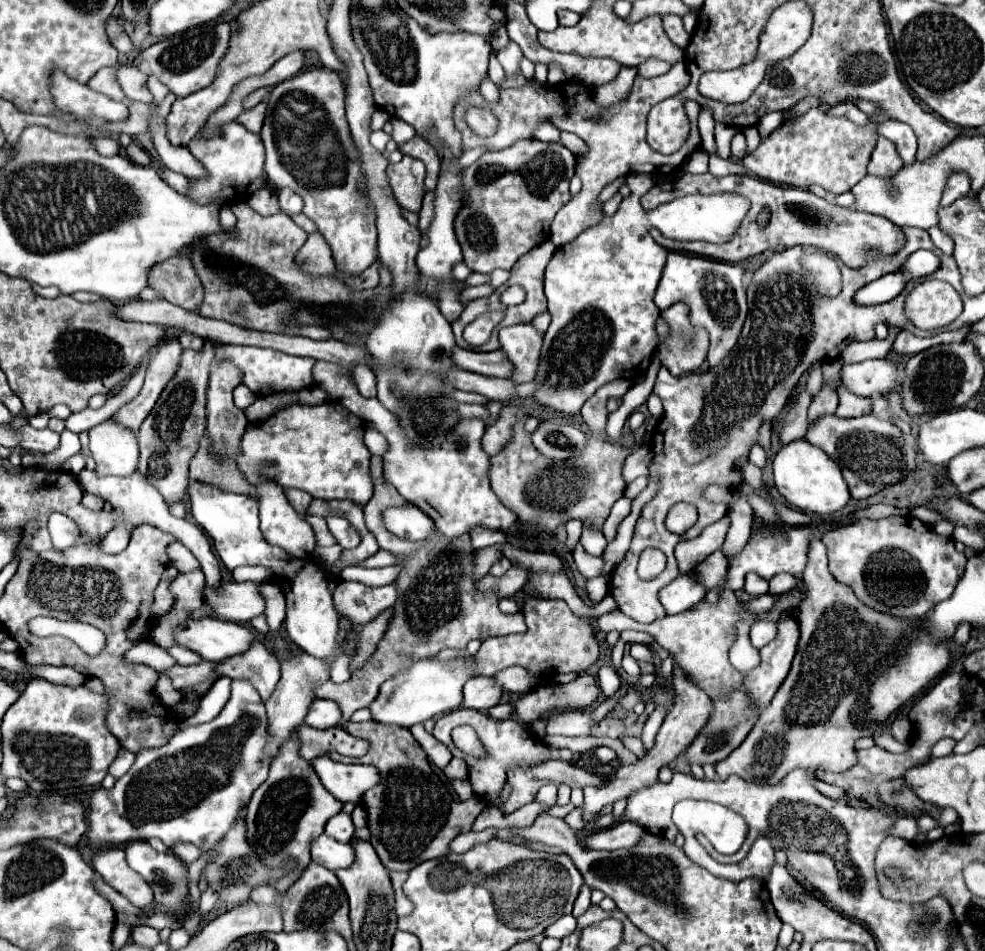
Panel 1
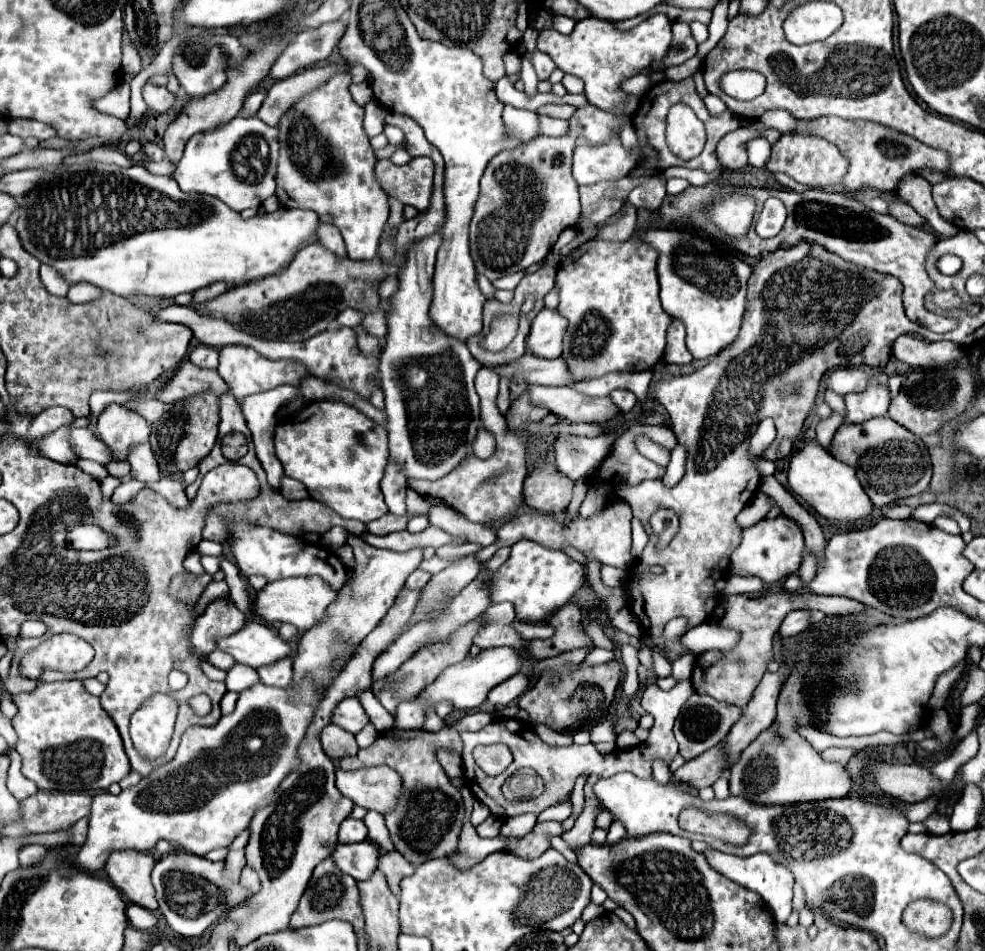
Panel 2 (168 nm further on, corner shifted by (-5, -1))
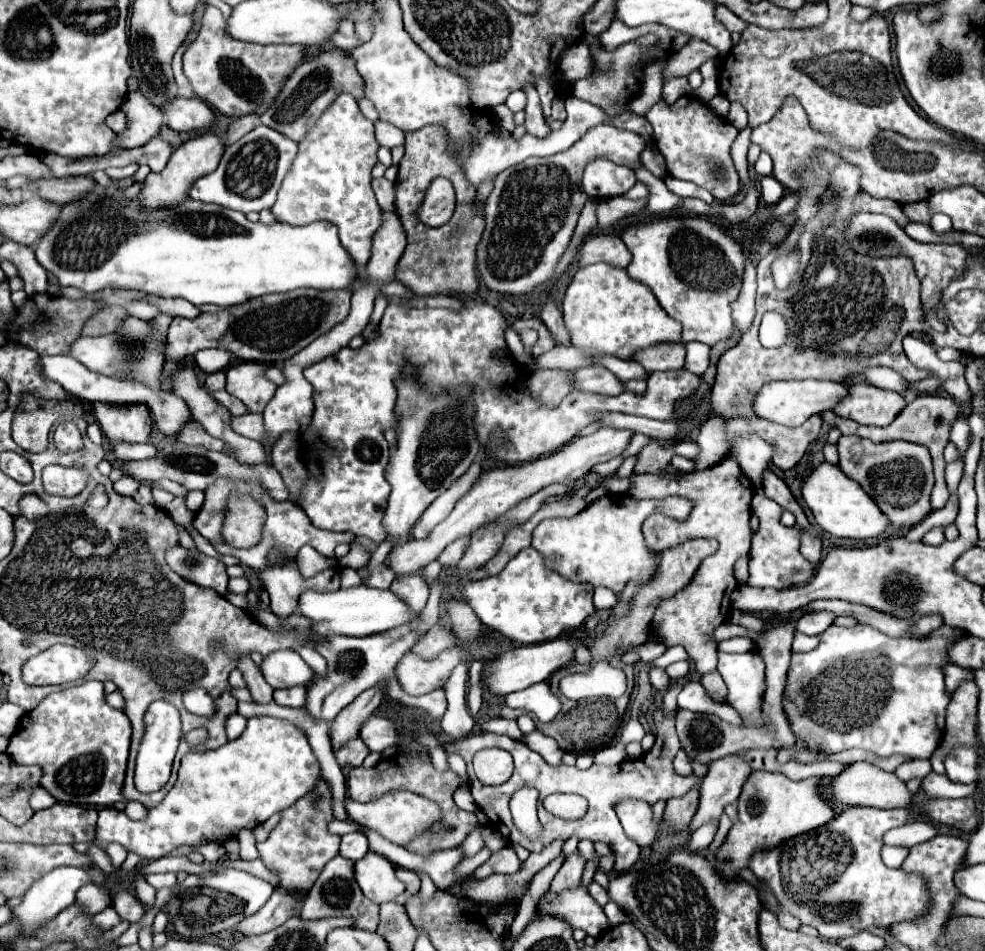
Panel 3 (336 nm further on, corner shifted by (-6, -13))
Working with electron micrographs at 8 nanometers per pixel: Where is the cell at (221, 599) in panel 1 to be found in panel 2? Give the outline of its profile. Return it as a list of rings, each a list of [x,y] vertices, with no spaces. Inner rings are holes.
[[[295,577],[295,579],[281,579],[267,583],[263,589],[255,591],[253,599],[253,613],[263,619],[265,623],[291,623],[301,631],[307,631],[313,627],[325,613],[325,607],[337,597],[337,591],[333,591],[325,581],[319,577]]]

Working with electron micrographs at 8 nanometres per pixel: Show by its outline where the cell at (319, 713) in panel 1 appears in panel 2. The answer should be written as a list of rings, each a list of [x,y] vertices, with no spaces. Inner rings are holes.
[[[347,697],[347,701],[341,701],[335,707],[331,723],[339,725],[341,729],[347,729],[349,733],[357,733],[357,731],[363,729],[363,725],[369,723],[369,719],[367,719],[359,699],[357,697]]]

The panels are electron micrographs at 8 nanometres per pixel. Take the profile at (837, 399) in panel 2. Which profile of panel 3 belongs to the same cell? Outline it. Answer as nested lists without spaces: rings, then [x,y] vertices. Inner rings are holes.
[[[918,395],[912,403],[908,403],[904,407],[904,411],[888,425],[888,427],[874,427],[874,425],[860,425],[852,419],[842,419],[838,417],[834,411],[824,411],[820,417],[824,423],[828,423],[830,427],[836,427],[842,431],[842,435],[858,435],[858,437],[868,437],[872,439],[874,443],[882,443],[882,441],[910,441],[910,443],[920,443],[920,445],[926,445],[930,449],[930,455],[932,455],[932,461],[934,461],[934,475],[936,475],[936,485],[932,490],[930,503],[932,510],[941,509],[945,506],[950,497],[948,487],[945,481],[945,467],[946,462],[942,457],[942,451],[948,443],[948,431],[950,431],[950,425],[952,421],[958,417],[958,403],[950,397],[938,397],[938,395]]]

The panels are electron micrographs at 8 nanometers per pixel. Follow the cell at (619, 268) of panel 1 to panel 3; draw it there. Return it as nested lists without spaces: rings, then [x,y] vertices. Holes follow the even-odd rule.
[[[606,263],[580,269],[566,289],[562,307],[572,345],[592,355],[608,353],[620,359],[632,359],[638,349],[662,341],[680,341],[680,323],[664,313],[654,293],[642,283],[636,283],[626,269],[616,269]]]

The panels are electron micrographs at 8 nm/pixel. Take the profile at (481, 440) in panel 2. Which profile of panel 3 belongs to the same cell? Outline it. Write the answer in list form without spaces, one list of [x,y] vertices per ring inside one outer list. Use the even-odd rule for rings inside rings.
[[[474,461],[472,463],[472,467],[446,491],[446,493],[442,493],[424,513],[422,513],[422,517],[418,519],[418,523],[414,525],[414,529],[412,529],[412,537],[414,539],[424,539],[424,537],[428,537],[428,533],[440,523],[440,521],[444,521],[446,517],[448,517],[448,513],[454,509],[454,505],[456,505],[456,501],[460,499],[460,495],[464,495],[464,491],[468,491],[470,487],[472,487],[472,481],[476,479],[476,475],[480,473],[480,461]]]

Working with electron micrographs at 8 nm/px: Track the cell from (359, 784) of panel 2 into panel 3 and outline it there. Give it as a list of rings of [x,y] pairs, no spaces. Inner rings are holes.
[[[392,791],[376,801],[370,803],[356,803],[352,799],[346,799],[346,811],[350,815],[350,819],[354,819],[356,823],[378,831],[384,839],[388,839],[394,845],[404,847],[408,841],[412,841],[412,837],[416,837],[416,833],[424,833],[424,829],[430,829],[436,821],[440,821],[440,807],[426,799],[420,797],[416,793],[408,793],[408,791]]]

